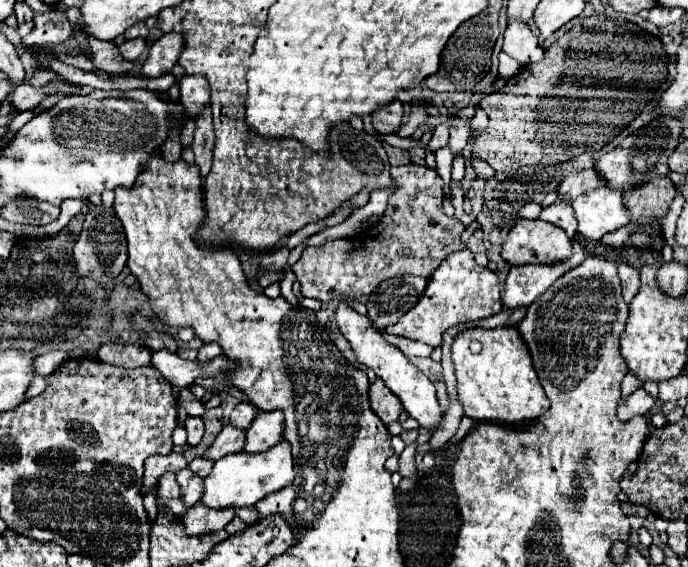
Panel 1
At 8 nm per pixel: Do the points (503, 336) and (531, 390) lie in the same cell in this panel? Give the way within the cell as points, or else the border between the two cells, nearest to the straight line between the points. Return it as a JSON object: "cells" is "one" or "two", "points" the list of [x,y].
{"cells":"one","points":[[506,347],[512,390]]}

